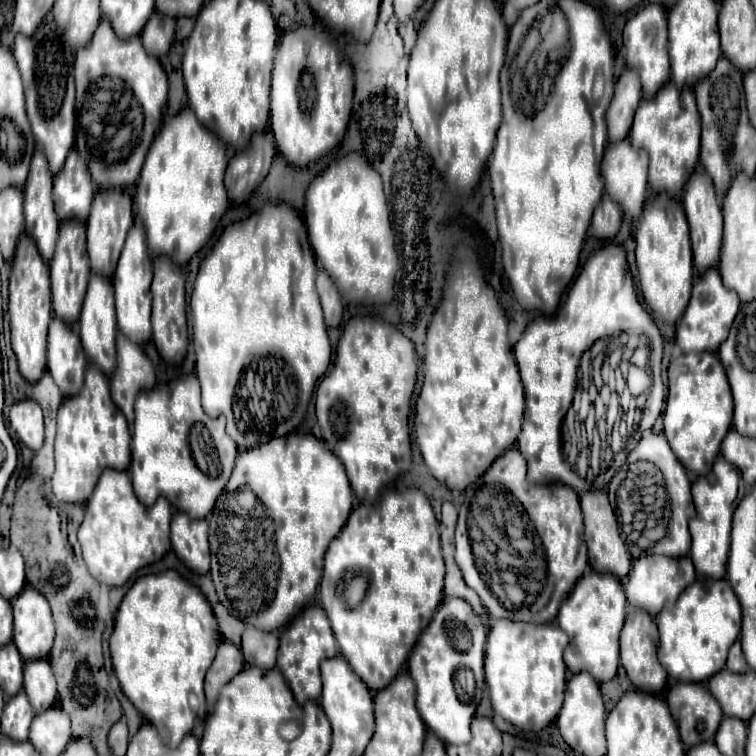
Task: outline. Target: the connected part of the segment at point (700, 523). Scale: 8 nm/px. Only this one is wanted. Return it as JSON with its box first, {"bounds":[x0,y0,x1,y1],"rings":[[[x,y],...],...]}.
{"bounds":[689,455,739,579],"rings":[[[719,455],[713,463],[709,475],[697,477],[693,483],[693,503],[697,509],[697,517],[689,521],[691,531],[691,559],[701,575],[709,575],[713,579],[721,579],[725,575],[727,555],[729,555],[729,539],[731,539],[731,517],[739,497],[739,473],[737,469]]]}

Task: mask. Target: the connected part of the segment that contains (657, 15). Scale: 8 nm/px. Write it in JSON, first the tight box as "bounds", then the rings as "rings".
{"bounds":[623,3,669,97],"rings":[[[651,3],[643,7],[635,17],[631,17],[623,31],[627,65],[639,71],[643,83],[643,97],[653,97],[669,81],[669,47],[665,47],[665,19],[665,9],[659,3]]]}

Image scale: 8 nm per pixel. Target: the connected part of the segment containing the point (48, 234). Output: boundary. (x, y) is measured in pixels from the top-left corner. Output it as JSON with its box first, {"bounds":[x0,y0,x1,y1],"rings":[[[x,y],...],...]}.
{"bounds":[25,147,59,261],"rings":[[[41,147],[35,149],[31,159],[31,169],[25,191],[25,225],[27,233],[35,239],[39,253],[45,261],[49,261],[55,253],[57,233],[59,233],[59,219],[53,211],[53,175],[49,175],[49,165]]]}

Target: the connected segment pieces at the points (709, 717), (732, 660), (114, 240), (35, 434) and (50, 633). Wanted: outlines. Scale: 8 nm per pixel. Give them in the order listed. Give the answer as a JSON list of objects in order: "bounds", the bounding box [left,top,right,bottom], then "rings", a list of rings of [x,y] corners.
[{"bounds":[667,683,723,747],"rings":[[[675,683],[667,693],[667,703],[679,723],[685,747],[713,739],[723,711],[703,683]]]},{"bounds":[727,641,749,673],"rings":[[[735,641],[729,649],[729,659],[727,659],[727,669],[733,671],[733,673],[745,673],[749,669],[745,657],[743,657],[743,651],[741,651],[741,643]]]},{"bounds":[87,189,133,277],"rings":[[[101,189],[91,207],[91,215],[87,219],[87,251],[91,259],[91,269],[103,277],[111,277],[119,259],[119,253],[125,243],[125,235],[133,225],[133,209],[131,197],[119,189]]]},{"bounds":[9,401,43,451],"rings":[[[17,401],[9,411],[9,425],[29,449],[37,451],[43,447],[43,411],[37,401]]]},{"bounds":[11,585,55,659],"rings":[[[25,585],[17,599],[11,599],[15,615],[13,643],[21,651],[21,657],[41,659],[47,657],[53,647],[55,623],[49,601],[35,587]]]}]

